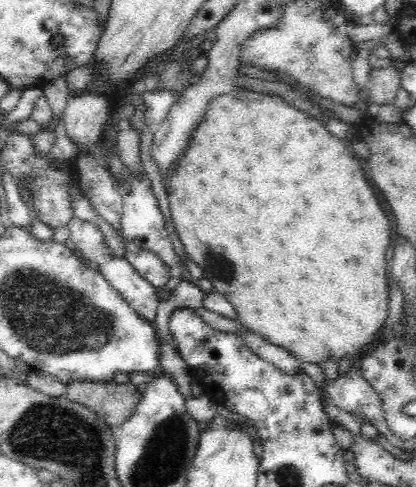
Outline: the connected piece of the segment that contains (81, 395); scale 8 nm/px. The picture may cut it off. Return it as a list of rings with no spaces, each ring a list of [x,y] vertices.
[[[76,380],[68,384],[68,398],[72,402],[86,404],[96,412],[108,426],[120,426],[134,414],[142,394],[134,382],[116,384],[116,382],[92,382]]]

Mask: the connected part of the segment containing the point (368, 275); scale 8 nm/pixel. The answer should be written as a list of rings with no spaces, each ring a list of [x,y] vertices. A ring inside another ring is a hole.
[[[248,92],[248,94],[228,94],[220,96],[212,102],[206,120],[194,132],[194,140],[186,158],[176,166],[174,174],[170,174],[166,192],[172,206],[174,226],[180,234],[180,240],[186,248],[186,256],[202,268],[202,276],[214,284],[214,292],[220,292],[236,310],[236,322],[244,328],[260,334],[274,346],[286,348],[292,358],[300,364],[316,364],[324,370],[326,362],[340,364],[342,360],[350,360],[358,364],[366,354],[368,346],[376,346],[380,342],[382,328],[388,320],[390,308],[390,266],[386,254],[394,248],[394,234],[392,222],[388,220],[386,212],[378,204],[370,180],[364,178],[358,158],[350,154],[350,150],[340,142],[338,136],[328,132],[316,118],[284,104],[280,98],[270,98],[264,94]]]

